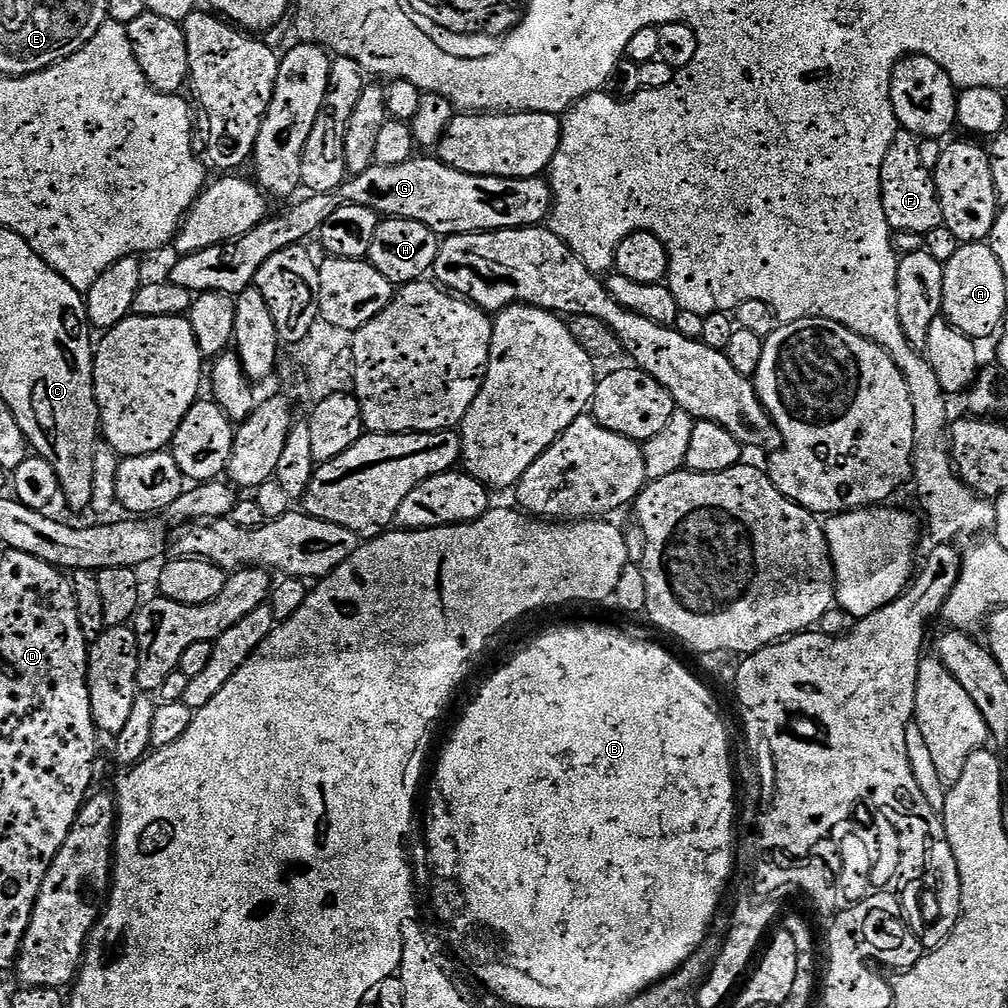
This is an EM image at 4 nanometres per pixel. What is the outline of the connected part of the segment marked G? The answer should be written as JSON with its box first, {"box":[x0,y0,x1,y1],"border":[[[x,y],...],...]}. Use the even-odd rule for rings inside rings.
{"box":[171,158,554,297],"border":[[[413,158],[401,164],[373,163],[365,172],[355,173],[354,181],[343,183],[340,189],[329,190],[323,194],[311,194],[301,204],[296,205],[292,212],[285,216],[265,218],[254,230],[242,234],[236,240],[227,240],[224,244],[215,244],[206,250],[189,252],[179,257],[180,261],[172,268],[171,283],[178,286],[186,286],[193,294],[202,292],[221,292],[227,296],[237,297],[241,292],[253,287],[257,283],[260,271],[278,254],[280,250],[286,250],[295,244],[304,244],[307,236],[315,237],[334,214],[347,204],[366,206],[370,210],[379,212],[381,217],[395,218],[398,220],[413,220],[422,222],[422,226],[430,226],[442,238],[449,236],[465,236],[471,232],[497,232],[507,228],[534,228],[543,225],[549,219],[554,199],[551,183],[539,176],[526,178],[475,176],[463,173],[462,170],[452,169],[437,158],[420,160]]]}

